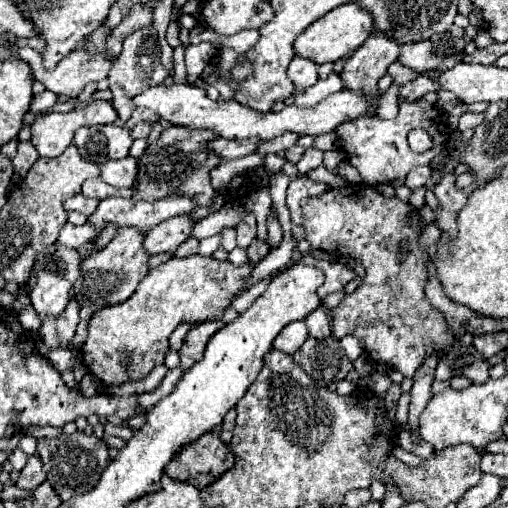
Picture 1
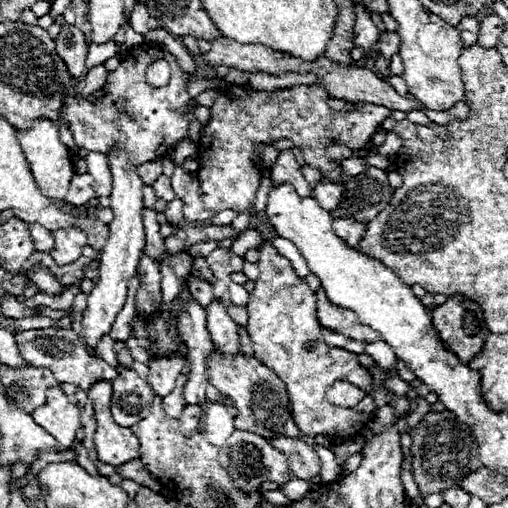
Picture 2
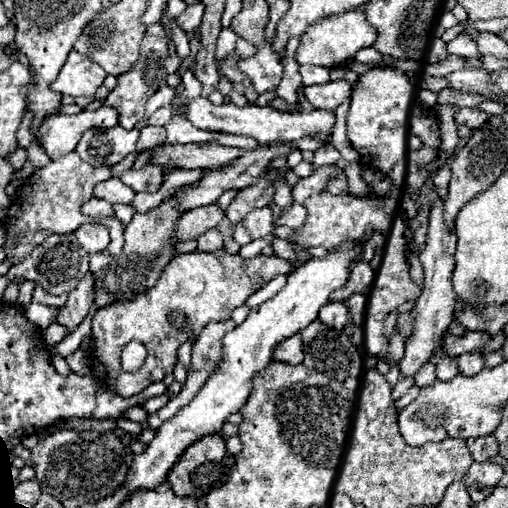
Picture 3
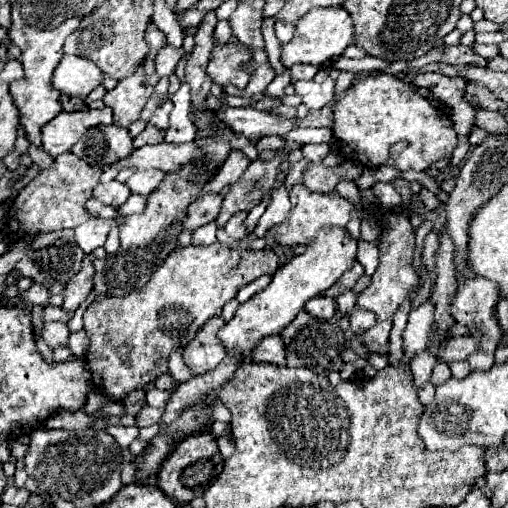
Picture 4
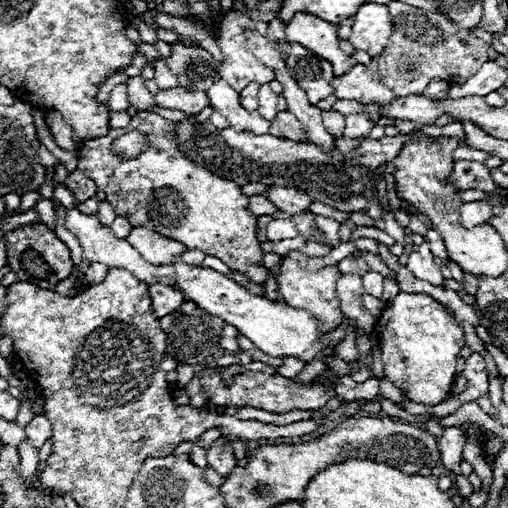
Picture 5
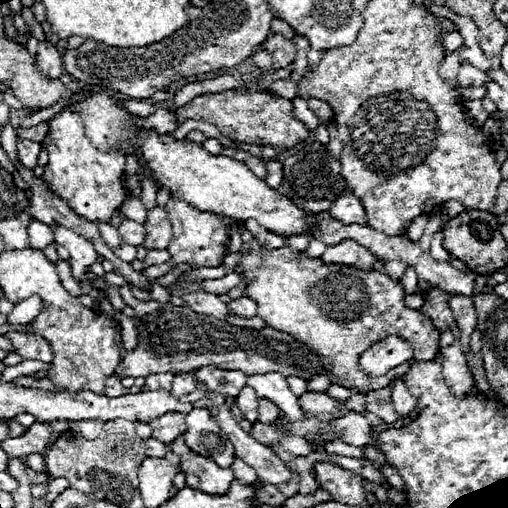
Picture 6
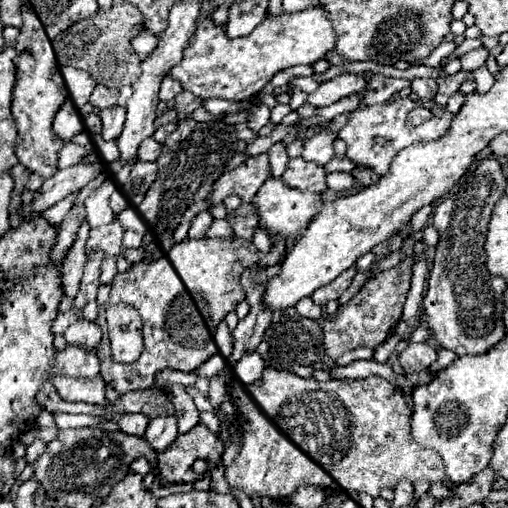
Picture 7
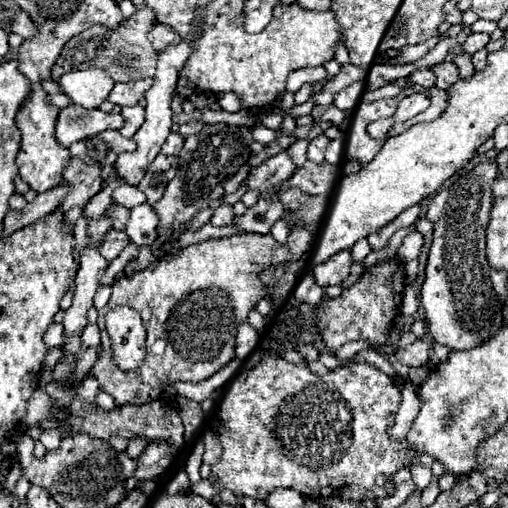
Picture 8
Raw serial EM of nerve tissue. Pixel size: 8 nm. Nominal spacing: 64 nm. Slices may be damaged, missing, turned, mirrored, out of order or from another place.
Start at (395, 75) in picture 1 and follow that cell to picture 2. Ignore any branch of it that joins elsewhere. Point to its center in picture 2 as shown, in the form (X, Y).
(94, 81)

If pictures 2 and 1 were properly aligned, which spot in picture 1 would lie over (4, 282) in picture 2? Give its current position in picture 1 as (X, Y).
(203, 9)

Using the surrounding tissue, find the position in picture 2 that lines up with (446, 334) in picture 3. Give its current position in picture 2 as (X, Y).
(355, 63)

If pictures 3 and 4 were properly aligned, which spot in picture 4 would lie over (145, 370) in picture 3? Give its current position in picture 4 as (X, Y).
(136, 368)

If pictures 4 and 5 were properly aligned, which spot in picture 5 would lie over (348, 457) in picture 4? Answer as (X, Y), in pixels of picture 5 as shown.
(95, 410)

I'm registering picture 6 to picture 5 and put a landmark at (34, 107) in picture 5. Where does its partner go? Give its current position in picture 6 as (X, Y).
(485, 389)

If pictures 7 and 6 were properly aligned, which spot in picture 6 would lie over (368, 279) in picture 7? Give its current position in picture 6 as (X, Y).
(225, 132)

